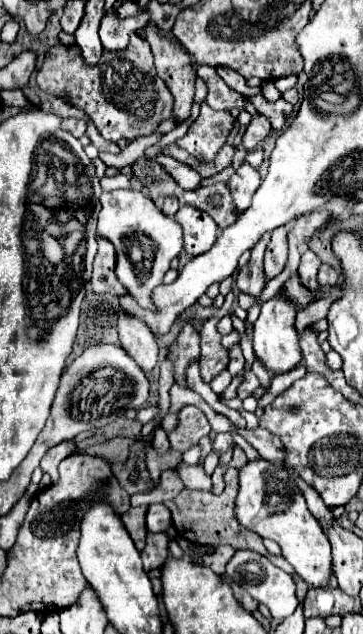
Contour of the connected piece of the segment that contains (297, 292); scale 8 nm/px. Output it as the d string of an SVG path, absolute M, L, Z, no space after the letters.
M291 277L291 279L285 283L285 295L287 295L289 299L293 299L295 303L301 303L303 307L307 307L311 301L317 299L319 291L317 291L317 293L311 293L309 289L305 289L305 287L301 285L299 277Z

